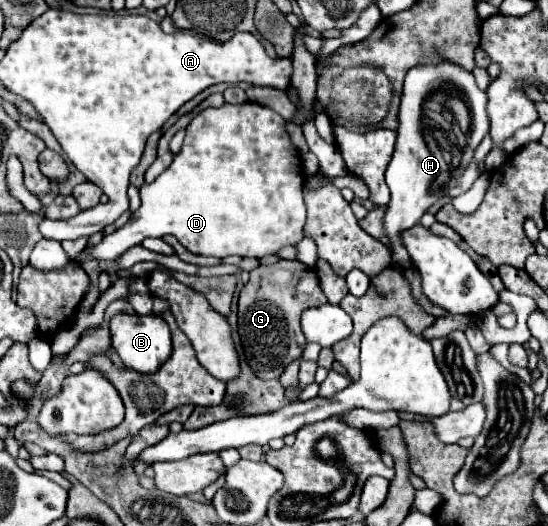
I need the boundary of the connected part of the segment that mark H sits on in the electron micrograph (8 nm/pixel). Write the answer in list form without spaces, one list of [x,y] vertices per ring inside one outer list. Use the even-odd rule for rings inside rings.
[[[443,57],[435,63],[415,65],[407,71],[399,105],[395,151],[385,171],[387,185],[391,189],[391,201],[385,213],[385,231],[391,241],[395,265],[403,269],[411,265],[411,257],[403,247],[399,233],[417,225],[421,215],[459,183],[463,171],[473,159],[473,151],[489,133],[487,103],[487,93],[477,87],[473,73]]]

